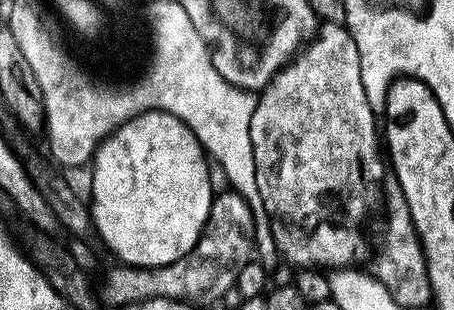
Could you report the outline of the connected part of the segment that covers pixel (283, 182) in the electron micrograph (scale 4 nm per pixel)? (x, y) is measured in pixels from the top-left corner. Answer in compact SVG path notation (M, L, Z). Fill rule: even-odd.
M325 22L311 42L287 67L281 67L275 78L259 92L254 117L250 117L250 141L254 149L259 202L264 203L265 209L276 218L277 227L272 235L276 238L281 257L293 263L296 269L351 268L364 247L360 222L380 195L379 183L384 179L386 159L382 154L376 115L364 88L359 45L347 26ZM340 195L348 195L344 199L344 207L349 211L349 215L341 219Z

